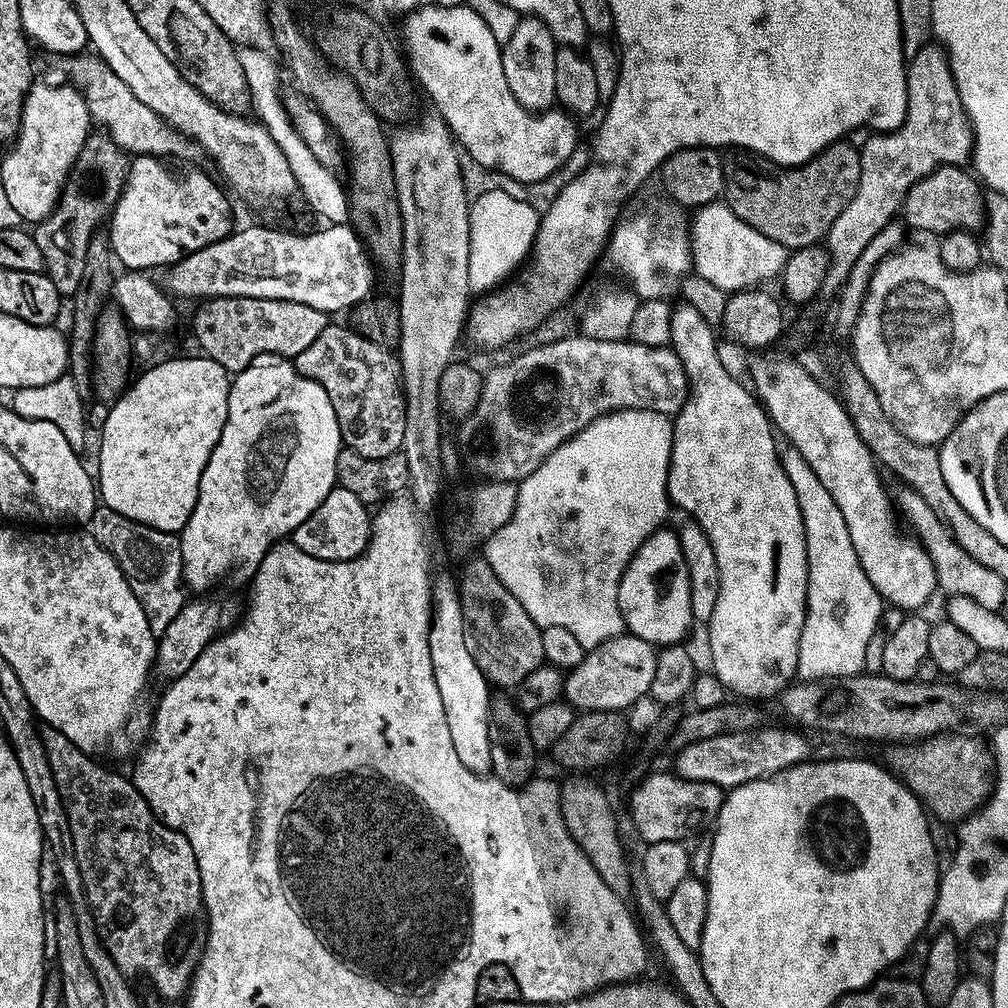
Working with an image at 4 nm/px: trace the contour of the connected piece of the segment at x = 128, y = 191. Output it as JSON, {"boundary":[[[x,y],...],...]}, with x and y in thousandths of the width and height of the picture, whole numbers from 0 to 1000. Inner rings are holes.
{"boundary":[[[135,155],[128,162],[127,180],[123,182],[119,198],[109,215],[111,252],[124,267],[166,267],[186,251],[200,248],[200,244],[208,244],[232,229],[230,210],[226,207],[221,186],[218,188],[202,171],[170,171],[163,163],[166,162],[153,155]]]}

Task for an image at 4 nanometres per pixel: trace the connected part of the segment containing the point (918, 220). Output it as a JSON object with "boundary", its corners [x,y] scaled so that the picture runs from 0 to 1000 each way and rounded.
{"boundary":[[[936,163],[903,185],[895,199],[896,221],[902,227],[910,226],[913,230],[931,230],[930,232],[952,227],[971,227],[978,218],[977,191],[972,190],[973,180],[963,170],[956,170],[960,169],[947,163]]]}

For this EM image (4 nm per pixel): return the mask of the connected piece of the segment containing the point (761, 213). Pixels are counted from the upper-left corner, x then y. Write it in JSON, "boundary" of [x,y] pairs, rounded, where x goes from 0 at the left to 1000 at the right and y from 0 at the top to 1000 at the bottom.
{"boundary":[[[840,138],[831,139],[807,159],[779,166],[771,175],[757,171],[755,160],[742,153],[719,158],[720,201],[740,223],[783,248],[813,242],[827,224],[827,216],[839,208],[851,188],[853,147],[841,142]]]}

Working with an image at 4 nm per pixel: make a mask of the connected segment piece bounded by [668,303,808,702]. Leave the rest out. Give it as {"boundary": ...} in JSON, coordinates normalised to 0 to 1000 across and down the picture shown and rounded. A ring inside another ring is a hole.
{"boundary":[[[671,302],[665,315],[665,335],[667,348],[673,351],[673,355],[679,364],[679,370],[683,372],[683,398],[675,404],[667,417],[667,449],[665,450],[665,462],[663,463],[663,494],[668,501],[671,500],[679,508],[684,508],[686,515],[704,534],[708,542],[708,554],[712,554],[712,573],[714,574],[714,588],[712,598],[708,601],[708,609],[700,616],[702,623],[702,647],[706,650],[704,665],[716,677],[727,691],[737,692],[742,696],[756,696],[761,690],[771,691],[783,679],[791,674],[792,668],[792,641],[798,614],[802,608],[802,558],[801,558],[801,536],[798,529],[796,506],[792,502],[792,494],[789,493],[788,483],[780,472],[777,464],[775,449],[770,448],[771,430],[768,422],[762,416],[757,401],[750,396],[747,386],[741,380],[733,381],[728,374],[722,370],[714,349],[710,346],[710,333],[706,330],[706,321],[687,302]]]}

